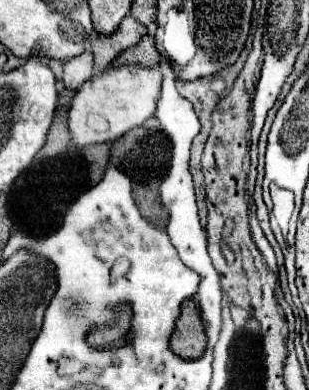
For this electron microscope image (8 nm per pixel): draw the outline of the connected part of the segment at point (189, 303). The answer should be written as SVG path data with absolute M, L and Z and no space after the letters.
M185 300L181 306L181 316L177 320L175 334L171 336L171 348L185 360L201 358L207 348L205 326L197 314L197 304L193 300Z

